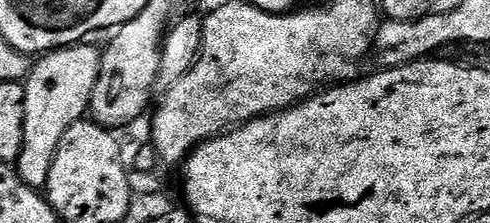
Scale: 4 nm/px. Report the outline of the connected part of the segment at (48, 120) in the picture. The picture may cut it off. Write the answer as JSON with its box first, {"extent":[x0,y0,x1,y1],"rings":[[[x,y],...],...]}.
{"extent":[16,44,102,191],"rings":[[[90,44],[68,45],[39,56],[33,62],[29,77],[25,78],[24,147],[18,156],[16,168],[22,182],[39,191],[46,188],[48,171],[52,171],[52,159],[56,159],[56,147],[60,147],[60,139],[64,139],[64,131],[68,131],[72,123],[83,120],[90,112],[92,91],[102,70],[102,49]]]}

